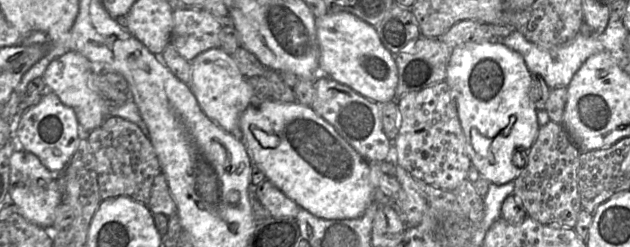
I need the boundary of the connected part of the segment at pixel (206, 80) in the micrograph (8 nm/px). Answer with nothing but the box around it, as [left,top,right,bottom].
[190,48,253,140]

